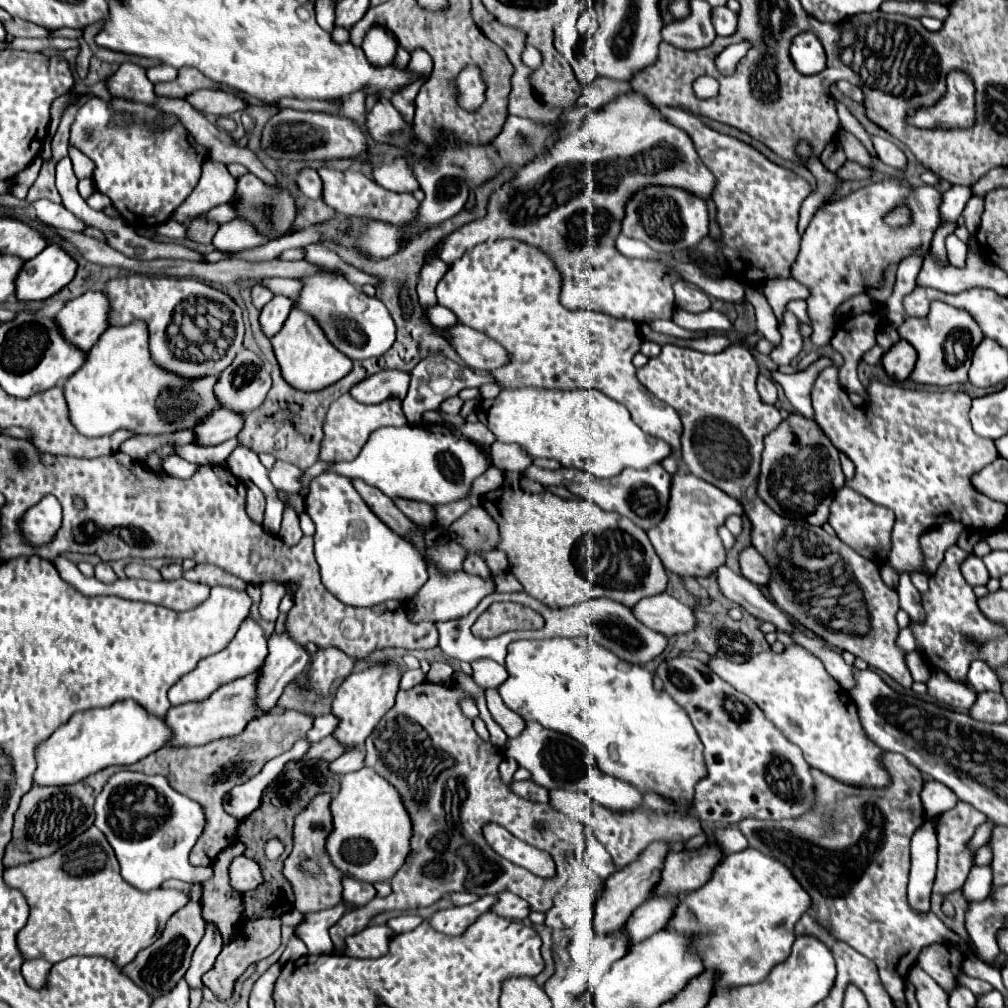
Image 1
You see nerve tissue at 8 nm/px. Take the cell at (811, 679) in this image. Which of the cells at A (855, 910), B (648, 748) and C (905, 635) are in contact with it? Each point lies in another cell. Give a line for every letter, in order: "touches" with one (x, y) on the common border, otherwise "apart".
A: touches (857, 784)
B: apart
C: apart

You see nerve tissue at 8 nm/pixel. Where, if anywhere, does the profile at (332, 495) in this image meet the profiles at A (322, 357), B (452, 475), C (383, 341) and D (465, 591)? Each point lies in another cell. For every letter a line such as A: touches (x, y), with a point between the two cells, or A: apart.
A: apart
B: touches (339, 474)
C: apart
D: touches (423, 584)

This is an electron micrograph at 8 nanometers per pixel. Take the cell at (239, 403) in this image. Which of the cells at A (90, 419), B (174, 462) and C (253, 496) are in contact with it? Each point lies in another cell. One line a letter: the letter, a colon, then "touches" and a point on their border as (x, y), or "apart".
A: touches (213, 392)
B: apart
C: apart

